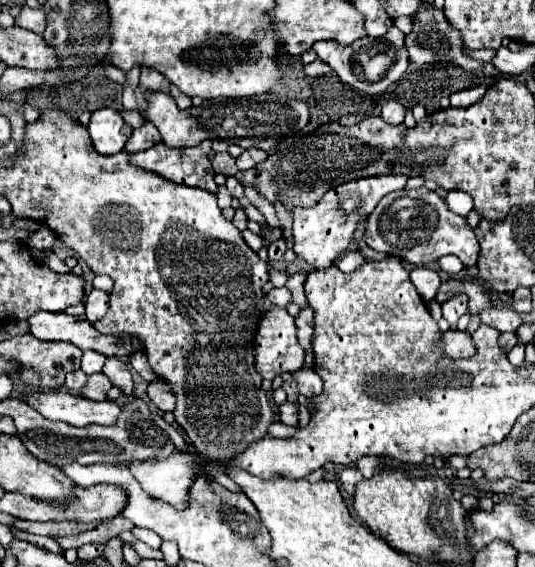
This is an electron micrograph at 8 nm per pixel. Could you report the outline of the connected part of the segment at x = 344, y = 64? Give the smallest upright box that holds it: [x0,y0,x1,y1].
[315,39,389,95]

